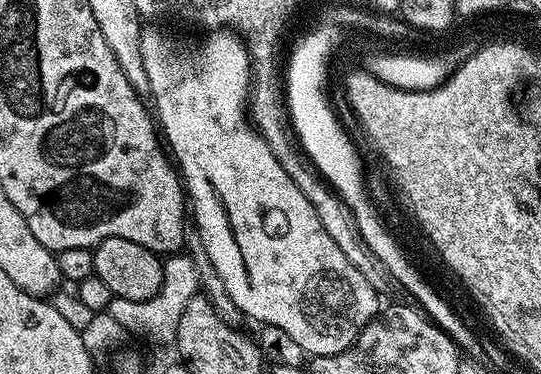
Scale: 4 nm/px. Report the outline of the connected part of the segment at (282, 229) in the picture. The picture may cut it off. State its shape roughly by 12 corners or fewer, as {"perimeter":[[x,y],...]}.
{"perimeter":[[231,29],[141,30],[199,246],[241,316],[342,353],[378,292],[278,165]]}

